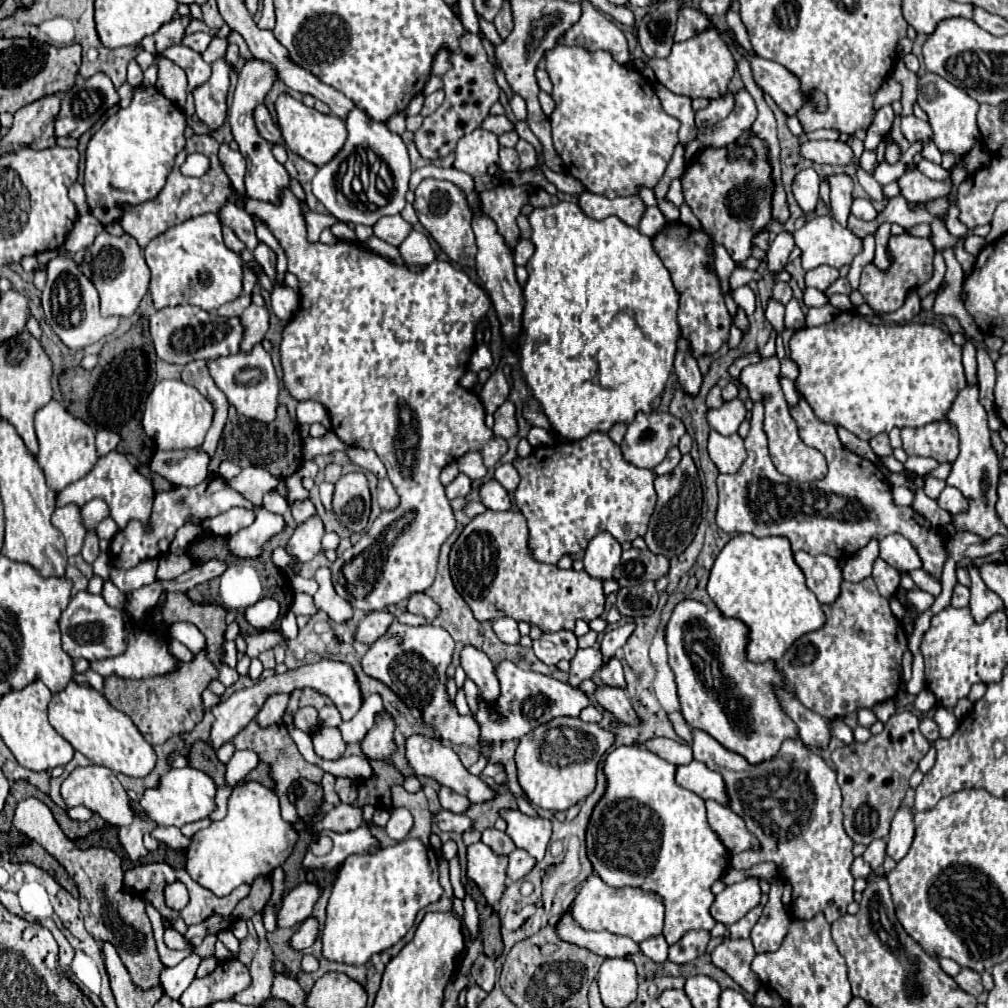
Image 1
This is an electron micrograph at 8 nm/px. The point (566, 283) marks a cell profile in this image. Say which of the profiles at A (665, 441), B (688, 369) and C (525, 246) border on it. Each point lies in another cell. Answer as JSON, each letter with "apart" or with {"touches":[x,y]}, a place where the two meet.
{"A":{"touches":[644,413]},"B":{"touches":[675,355]},"C":{"touches":[532,252]}}

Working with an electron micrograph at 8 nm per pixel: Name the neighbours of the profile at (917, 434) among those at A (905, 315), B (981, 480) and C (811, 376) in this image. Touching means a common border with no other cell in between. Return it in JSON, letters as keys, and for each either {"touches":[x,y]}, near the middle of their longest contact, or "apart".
{"A":"apart","B":{"touches":[957,439]},"C":{"touches":[923,425]}}

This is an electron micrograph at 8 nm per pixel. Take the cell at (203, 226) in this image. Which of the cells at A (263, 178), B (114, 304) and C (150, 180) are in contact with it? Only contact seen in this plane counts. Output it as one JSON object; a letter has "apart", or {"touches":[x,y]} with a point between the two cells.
{"A":"apart","B":{"touches":[149,270]},"C":"apart"}

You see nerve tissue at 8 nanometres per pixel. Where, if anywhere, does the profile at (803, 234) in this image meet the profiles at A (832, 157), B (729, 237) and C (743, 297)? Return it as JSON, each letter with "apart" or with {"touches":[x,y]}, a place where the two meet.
{"A":"apart","B":"apart","C":"apart"}

